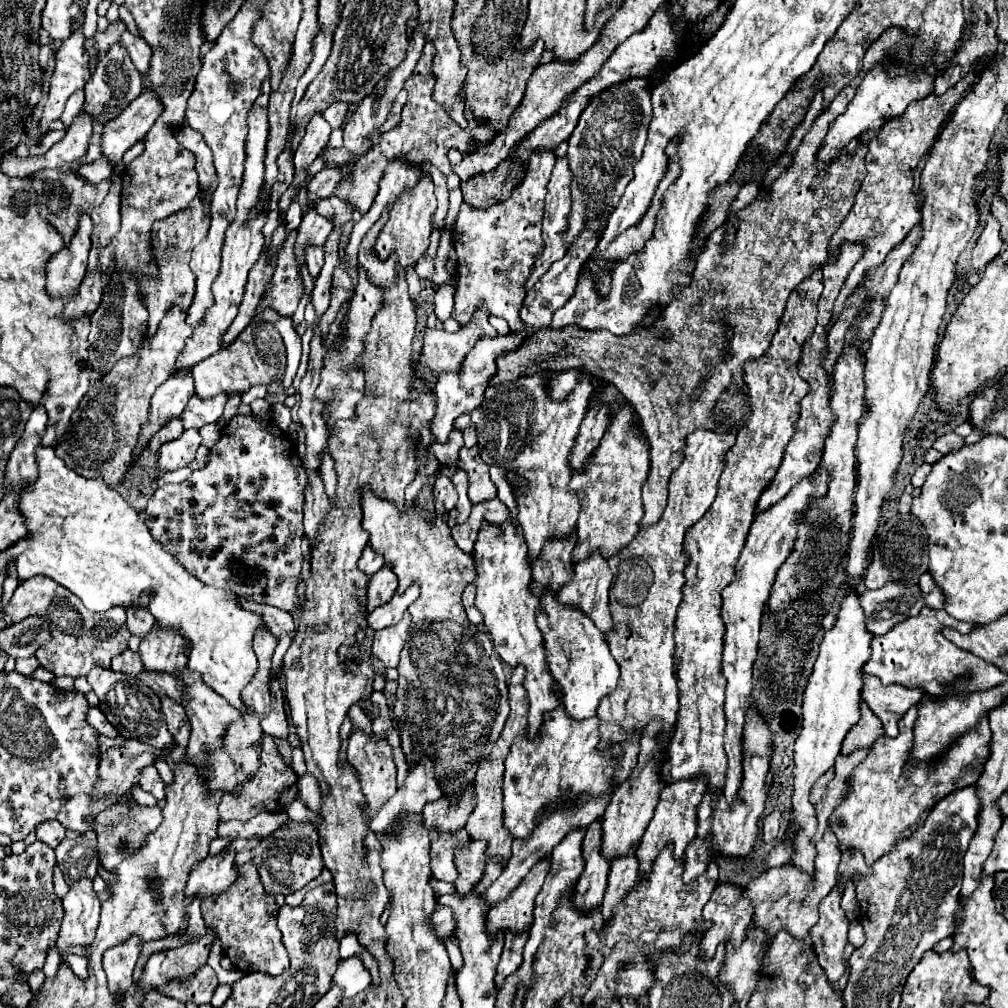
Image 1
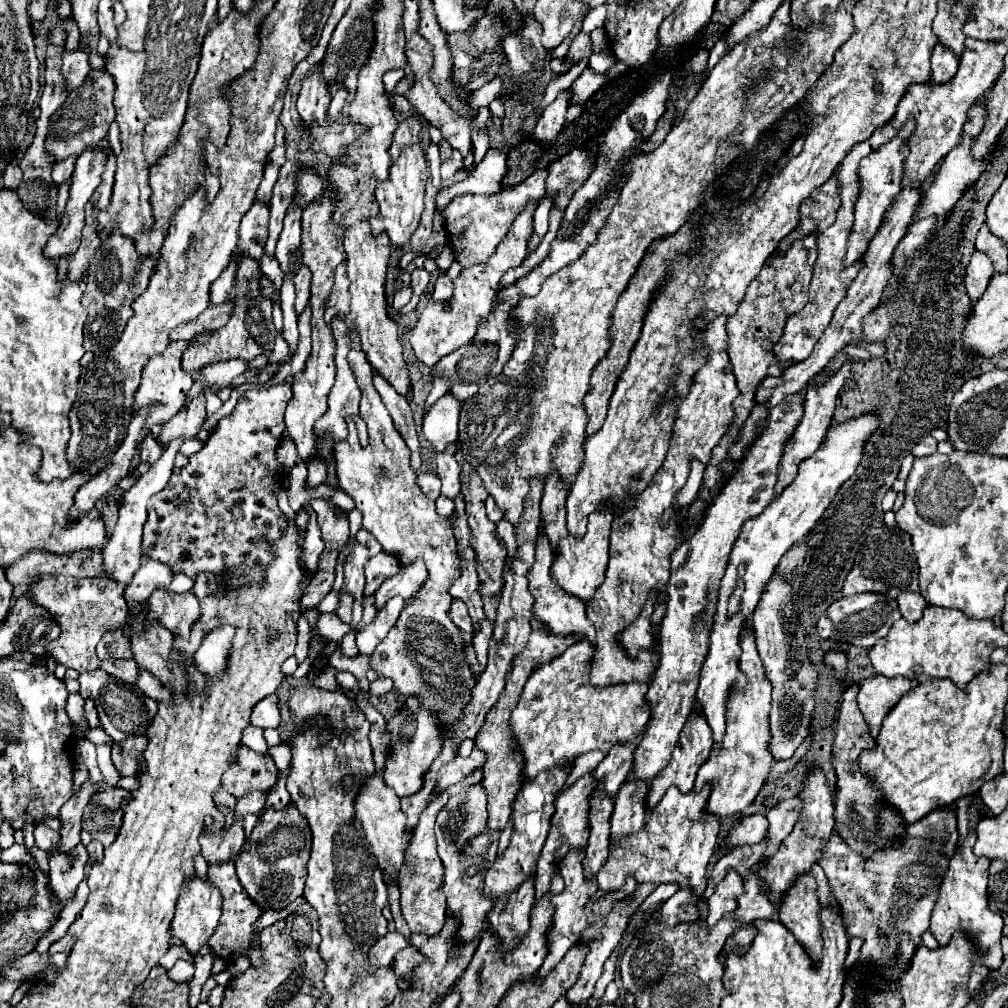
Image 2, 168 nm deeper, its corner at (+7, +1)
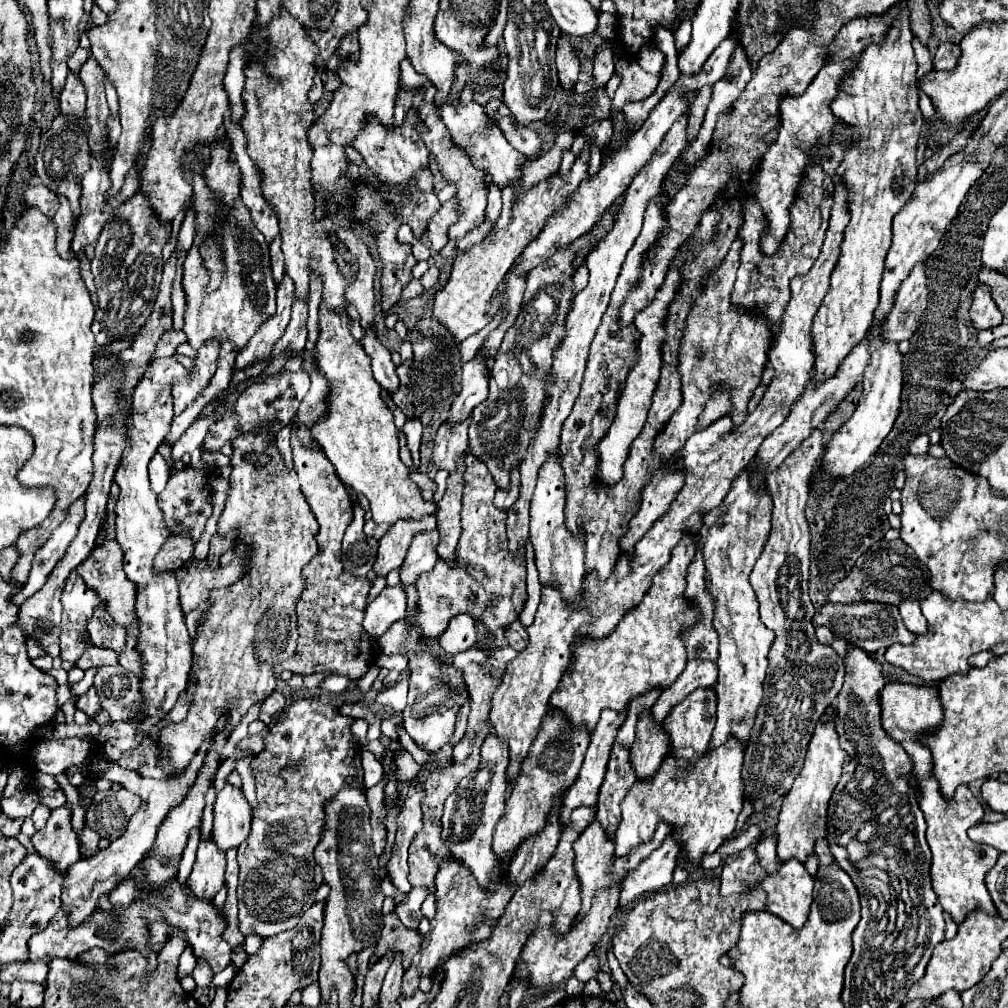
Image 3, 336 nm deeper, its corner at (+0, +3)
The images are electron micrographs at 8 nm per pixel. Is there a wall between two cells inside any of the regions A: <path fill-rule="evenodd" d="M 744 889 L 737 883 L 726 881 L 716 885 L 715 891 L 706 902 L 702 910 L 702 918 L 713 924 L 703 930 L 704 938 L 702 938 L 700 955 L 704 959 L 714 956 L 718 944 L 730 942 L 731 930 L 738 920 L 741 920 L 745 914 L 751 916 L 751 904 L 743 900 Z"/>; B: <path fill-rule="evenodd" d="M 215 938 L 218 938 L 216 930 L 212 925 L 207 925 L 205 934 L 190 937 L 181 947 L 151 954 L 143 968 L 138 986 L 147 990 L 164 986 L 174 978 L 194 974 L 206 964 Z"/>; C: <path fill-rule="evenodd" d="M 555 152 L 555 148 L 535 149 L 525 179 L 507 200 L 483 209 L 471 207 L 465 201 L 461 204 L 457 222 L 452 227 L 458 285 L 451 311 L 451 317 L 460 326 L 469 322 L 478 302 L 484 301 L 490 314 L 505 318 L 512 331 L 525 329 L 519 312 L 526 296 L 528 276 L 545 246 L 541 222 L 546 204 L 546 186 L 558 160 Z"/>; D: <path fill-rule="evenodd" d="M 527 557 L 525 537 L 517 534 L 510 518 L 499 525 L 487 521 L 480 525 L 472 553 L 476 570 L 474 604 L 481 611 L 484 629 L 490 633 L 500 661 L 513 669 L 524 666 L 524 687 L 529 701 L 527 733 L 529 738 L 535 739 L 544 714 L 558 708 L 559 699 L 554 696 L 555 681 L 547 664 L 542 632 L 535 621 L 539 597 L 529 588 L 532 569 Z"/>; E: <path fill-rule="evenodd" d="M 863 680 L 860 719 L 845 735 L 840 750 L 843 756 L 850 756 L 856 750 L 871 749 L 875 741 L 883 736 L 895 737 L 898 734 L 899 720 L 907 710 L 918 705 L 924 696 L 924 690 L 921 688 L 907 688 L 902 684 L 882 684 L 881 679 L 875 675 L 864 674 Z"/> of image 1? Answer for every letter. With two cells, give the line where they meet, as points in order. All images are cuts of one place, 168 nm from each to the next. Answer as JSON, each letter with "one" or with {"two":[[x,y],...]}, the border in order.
{"A":"one","B":"one","C":"one","D":"one","E":{"two":[[862,698],[882,725],[885,735]]}}

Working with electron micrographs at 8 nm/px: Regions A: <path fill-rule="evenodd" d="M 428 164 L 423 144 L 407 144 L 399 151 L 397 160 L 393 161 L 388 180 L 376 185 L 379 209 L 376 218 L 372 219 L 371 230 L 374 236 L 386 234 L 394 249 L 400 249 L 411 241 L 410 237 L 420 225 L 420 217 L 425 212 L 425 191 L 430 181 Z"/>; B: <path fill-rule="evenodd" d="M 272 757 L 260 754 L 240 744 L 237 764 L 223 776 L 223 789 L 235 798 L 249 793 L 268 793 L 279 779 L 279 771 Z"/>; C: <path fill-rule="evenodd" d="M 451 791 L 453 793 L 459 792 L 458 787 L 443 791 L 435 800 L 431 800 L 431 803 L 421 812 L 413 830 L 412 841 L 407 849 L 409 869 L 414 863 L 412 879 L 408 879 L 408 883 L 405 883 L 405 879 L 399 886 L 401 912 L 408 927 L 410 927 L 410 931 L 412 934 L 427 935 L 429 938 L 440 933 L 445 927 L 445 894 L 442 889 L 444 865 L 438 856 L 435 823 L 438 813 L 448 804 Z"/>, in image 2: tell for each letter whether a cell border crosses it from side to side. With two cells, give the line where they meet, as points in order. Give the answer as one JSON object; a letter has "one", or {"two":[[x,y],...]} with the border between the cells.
{"A":"one","B":"one","C":"one"}

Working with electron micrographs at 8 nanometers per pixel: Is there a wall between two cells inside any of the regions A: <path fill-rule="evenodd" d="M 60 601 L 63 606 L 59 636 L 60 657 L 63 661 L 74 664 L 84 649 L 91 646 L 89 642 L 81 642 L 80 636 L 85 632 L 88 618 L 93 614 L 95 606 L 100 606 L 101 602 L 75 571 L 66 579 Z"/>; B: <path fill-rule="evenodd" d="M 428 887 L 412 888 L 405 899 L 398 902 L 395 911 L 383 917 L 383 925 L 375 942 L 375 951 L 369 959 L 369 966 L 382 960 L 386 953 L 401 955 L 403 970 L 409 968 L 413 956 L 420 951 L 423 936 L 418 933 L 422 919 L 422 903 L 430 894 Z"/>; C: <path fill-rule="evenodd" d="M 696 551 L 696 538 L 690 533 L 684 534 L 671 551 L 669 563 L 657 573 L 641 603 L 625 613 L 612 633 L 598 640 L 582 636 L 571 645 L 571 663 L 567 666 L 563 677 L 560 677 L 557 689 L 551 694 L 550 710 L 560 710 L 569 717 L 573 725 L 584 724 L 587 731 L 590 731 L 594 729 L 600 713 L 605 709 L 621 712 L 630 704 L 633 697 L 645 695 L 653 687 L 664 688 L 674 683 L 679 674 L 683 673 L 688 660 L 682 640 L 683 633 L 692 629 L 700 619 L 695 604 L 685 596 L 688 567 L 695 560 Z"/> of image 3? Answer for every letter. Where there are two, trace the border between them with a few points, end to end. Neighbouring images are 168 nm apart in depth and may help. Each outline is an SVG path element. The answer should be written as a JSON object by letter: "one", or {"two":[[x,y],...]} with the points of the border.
{"A":"one","B":{"two":[[394,912],[406,926],[416,930]]},"C":"one"}

